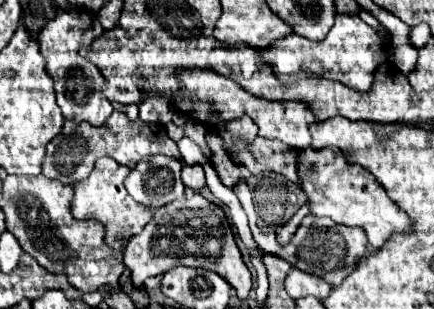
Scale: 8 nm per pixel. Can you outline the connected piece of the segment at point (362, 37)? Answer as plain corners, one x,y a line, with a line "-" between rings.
336,17
334,27
322,41
290,35
278,41
278,45
272,45
272,49
262,51
262,59
272,65
274,73
278,73
282,81
294,81
306,75
322,75
334,81
342,81
356,91
366,91
372,85
374,69
388,61
388,51
382,41
378,41
376,31
360,17

